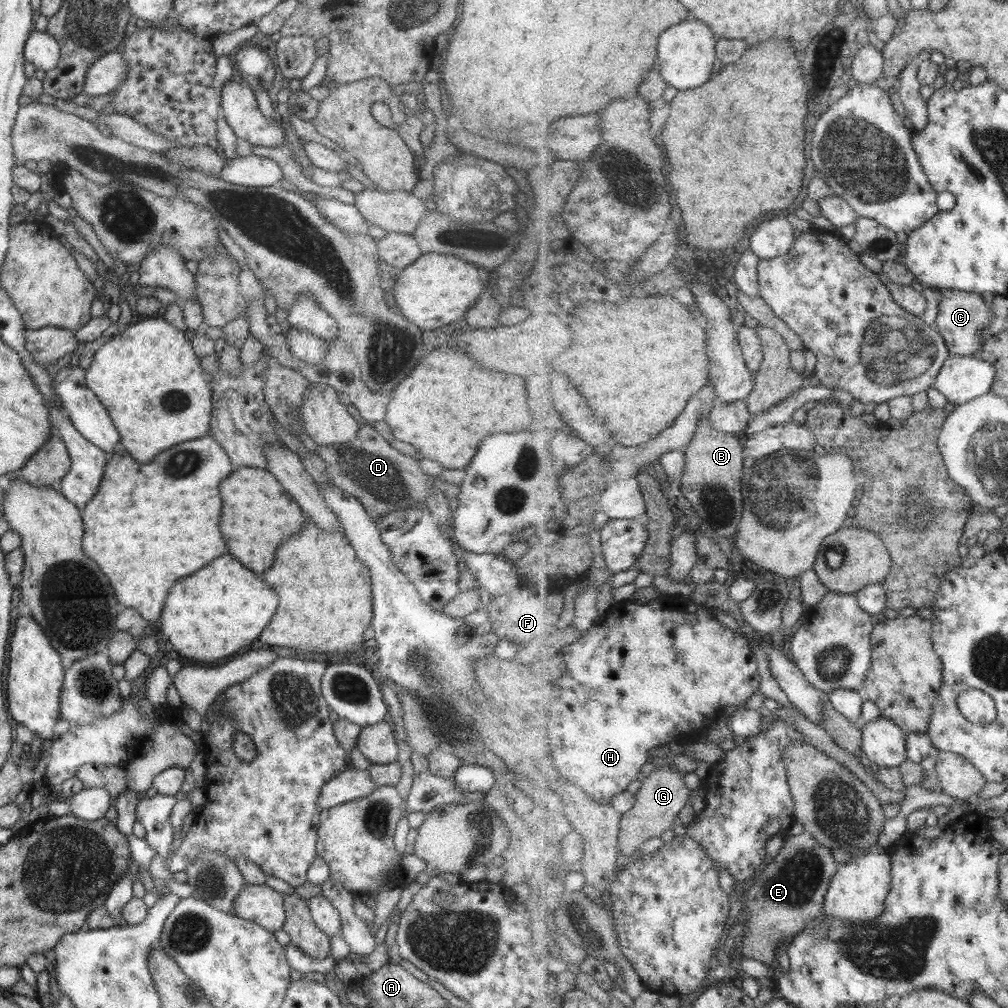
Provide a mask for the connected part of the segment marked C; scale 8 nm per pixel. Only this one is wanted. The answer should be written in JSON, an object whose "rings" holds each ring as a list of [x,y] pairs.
{"rings":[[[936,288],[938,290],[938,314],[935,328],[947,341],[951,354],[960,356],[978,356],[983,351],[981,334],[983,330],[991,326],[991,318],[994,316],[993,305],[987,307],[981,295],[964,290]]]}

